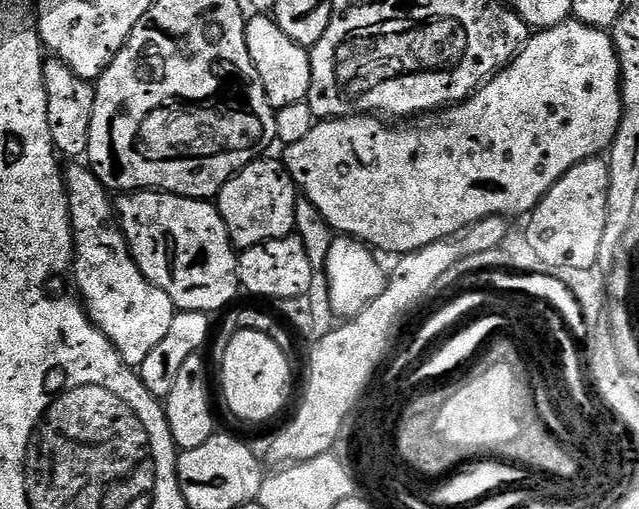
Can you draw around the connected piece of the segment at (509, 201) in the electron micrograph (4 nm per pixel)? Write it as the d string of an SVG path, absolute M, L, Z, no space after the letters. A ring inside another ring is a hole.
M571 18L551 28L535 31L518 53L518 57L508 67L497 72L491 80L486 81L474 95L462 103L439 111L421 122L411 123L414 124L411 128L389 128L388 125L381 124L386 122L374 114L345 116L342 120L324 120L315 123L308 138L304 138L304 142L285 145L284 163L301 195L310 200L312 206L316 206L316 210L320 210L320 214L329 222L335 233L360 240L379 253L415 252L424 246L432 246L432 242L440 242L449 236L455 236L456 233L471 228L476 222L489 216L511 218L510 216L523 215L522 217L525 217L533 212L535 206L544 198L544 194L548 194L548 190L552 190L554 183L564 174L568 174L572 166L601 157L609 149L616 138L616 130L620 126L622 117L621 86L622 71L618 65L618 51L614 48L613 35L609 31L581 24L580 21Z

